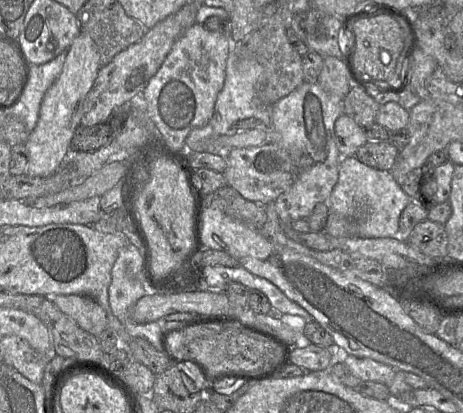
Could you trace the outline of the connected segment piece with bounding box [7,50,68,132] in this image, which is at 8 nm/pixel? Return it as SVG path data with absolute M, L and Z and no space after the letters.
M62 52L45 64L29 64L25 84L17 99L8 107L7 112L19 118L29 132L37 124L43 97L59 76L67 52Z

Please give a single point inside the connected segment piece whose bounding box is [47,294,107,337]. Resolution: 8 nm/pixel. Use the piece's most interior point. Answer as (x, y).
(89, 315)

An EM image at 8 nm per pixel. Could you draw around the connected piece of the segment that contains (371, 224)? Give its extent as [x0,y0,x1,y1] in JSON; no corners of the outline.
[325,157,410,238]

